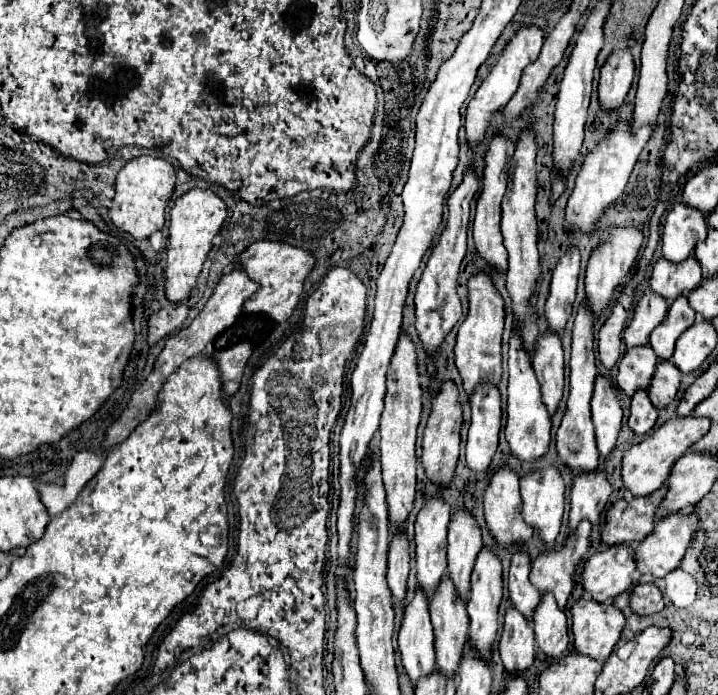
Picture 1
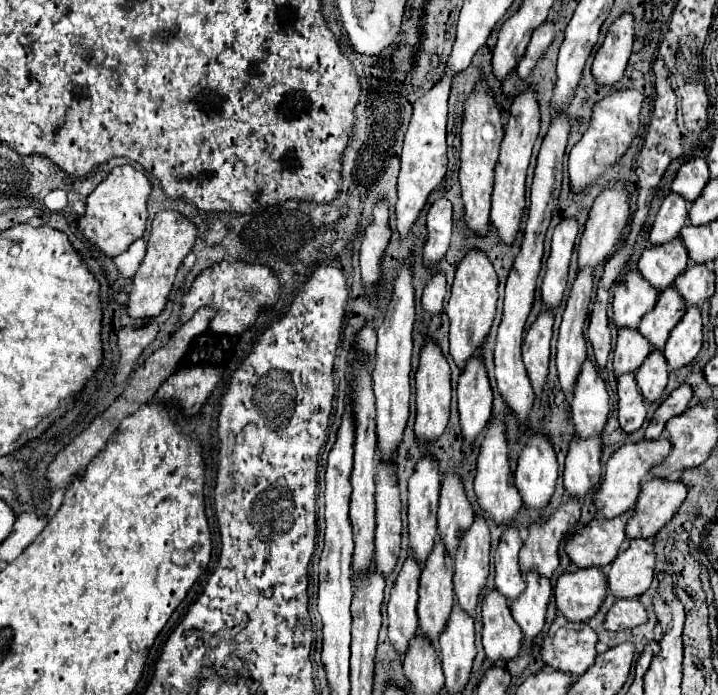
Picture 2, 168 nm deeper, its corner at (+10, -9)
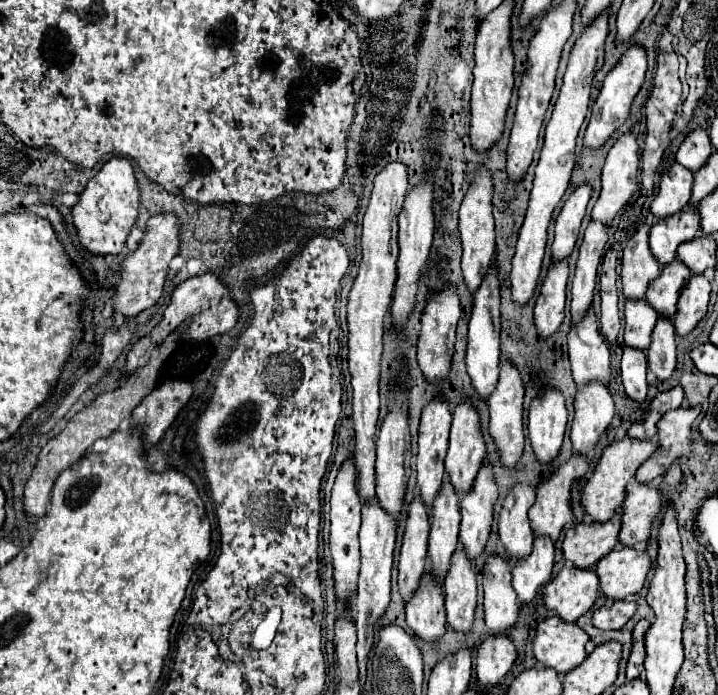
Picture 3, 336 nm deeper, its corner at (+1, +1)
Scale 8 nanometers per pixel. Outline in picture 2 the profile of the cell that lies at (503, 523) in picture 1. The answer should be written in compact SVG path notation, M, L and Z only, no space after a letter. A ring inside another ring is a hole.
M493 419L491 427L483 439L481 445L481 453L477 457L477 475L475 475L475 495L477 495L477 503L479 507L491 515L491 519L499 525L499 523L511 523L515 521L519 509L521 509L521 497L517 493L517 487L513 483L513 473L509 469L509 453L507 453L507 439L503 433L503 423Z

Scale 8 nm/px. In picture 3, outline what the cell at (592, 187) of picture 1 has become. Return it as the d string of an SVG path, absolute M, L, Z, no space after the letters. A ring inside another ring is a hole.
M632 45L630 49L626 49L622 53L620 61L604 77L600 95L592 105L592 117L590 117L590 123L586 129L586 137L584 137L584 143L588 147L592 147L592 149L602 147L608 141L608 137L616 131L616 127L620 127L628 119L632 99L640 91L640 85L644 81L644 73L646 73L646 51L642 45Z

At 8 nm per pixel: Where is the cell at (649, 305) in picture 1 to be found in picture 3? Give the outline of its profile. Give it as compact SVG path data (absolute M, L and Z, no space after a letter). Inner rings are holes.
M648 213L644 223L636 229L636 233L624 243L622 249L622 283L624 295L642 299L648 291L652 279L660 275L660 265L654 261L654 255L648 247L648 231L654 225L654 215Z

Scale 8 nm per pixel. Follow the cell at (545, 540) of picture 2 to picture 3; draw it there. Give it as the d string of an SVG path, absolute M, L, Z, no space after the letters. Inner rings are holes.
M572 453L572 457L560 465L550 477L544 477L538 487L536 487L536 501L530 507L530 523L534 529L534 535L548 535L552 541L558 541L562 527L572 521L572 511L570 511L570 487L576 477L584 475L588 471L588 459L582 453Z

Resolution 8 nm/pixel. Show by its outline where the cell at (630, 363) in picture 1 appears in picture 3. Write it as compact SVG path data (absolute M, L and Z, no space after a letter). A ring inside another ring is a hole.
M626 299L624 303L624 321L626 321L624 343L634 349L648 349L656 319L658 319L658 313L646 299L642 301Z

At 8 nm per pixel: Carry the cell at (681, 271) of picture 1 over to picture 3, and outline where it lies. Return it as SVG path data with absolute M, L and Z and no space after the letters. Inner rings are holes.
M690 205L682 213L674 213L674 217L656 221L650 229L650 251L660 265L668 265L676 257L678 245L696 237L698 227L698 211Z

